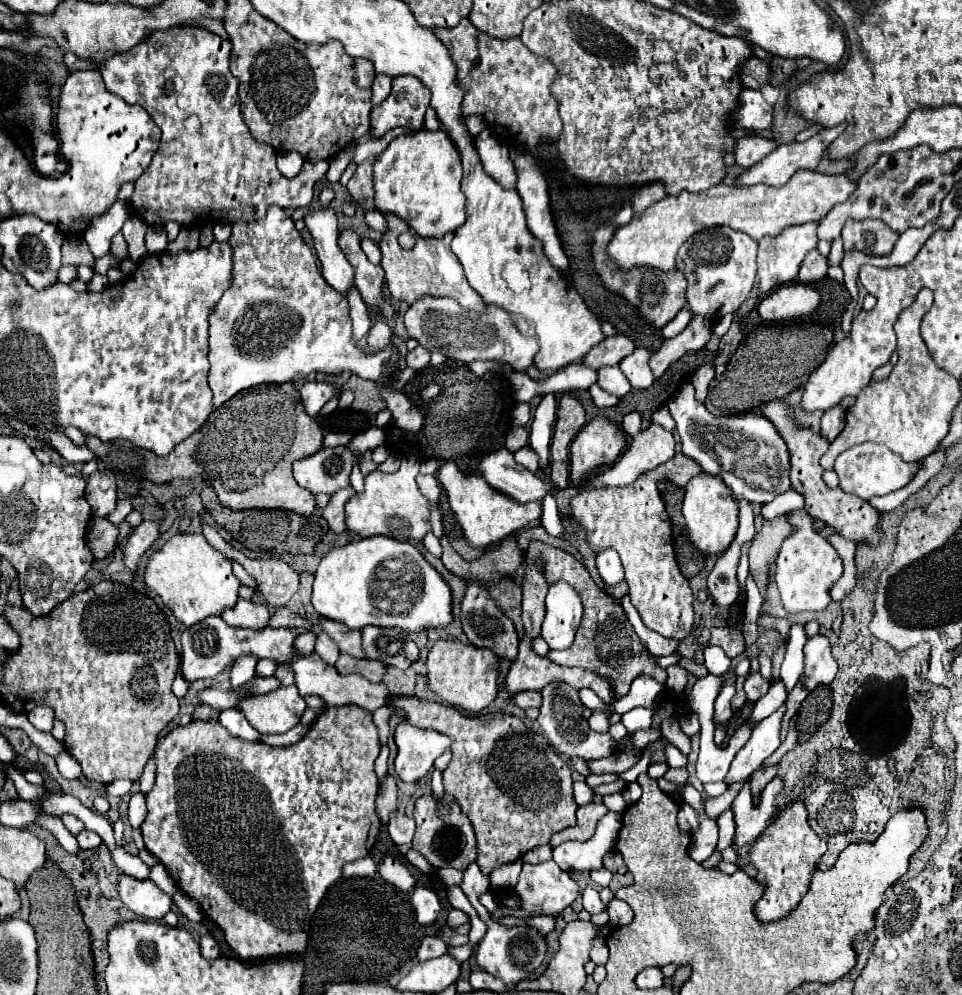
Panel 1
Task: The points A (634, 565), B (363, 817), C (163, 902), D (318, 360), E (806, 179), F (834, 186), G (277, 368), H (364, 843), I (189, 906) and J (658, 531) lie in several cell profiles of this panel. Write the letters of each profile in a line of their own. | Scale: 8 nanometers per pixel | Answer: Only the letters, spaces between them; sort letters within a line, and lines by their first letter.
A J
B H
C
D G
E F
I

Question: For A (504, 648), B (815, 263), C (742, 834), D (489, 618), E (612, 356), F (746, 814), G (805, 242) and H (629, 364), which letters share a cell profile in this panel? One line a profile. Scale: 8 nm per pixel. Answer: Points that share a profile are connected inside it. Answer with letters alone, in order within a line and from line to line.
A D
B
C F
E
G
H

